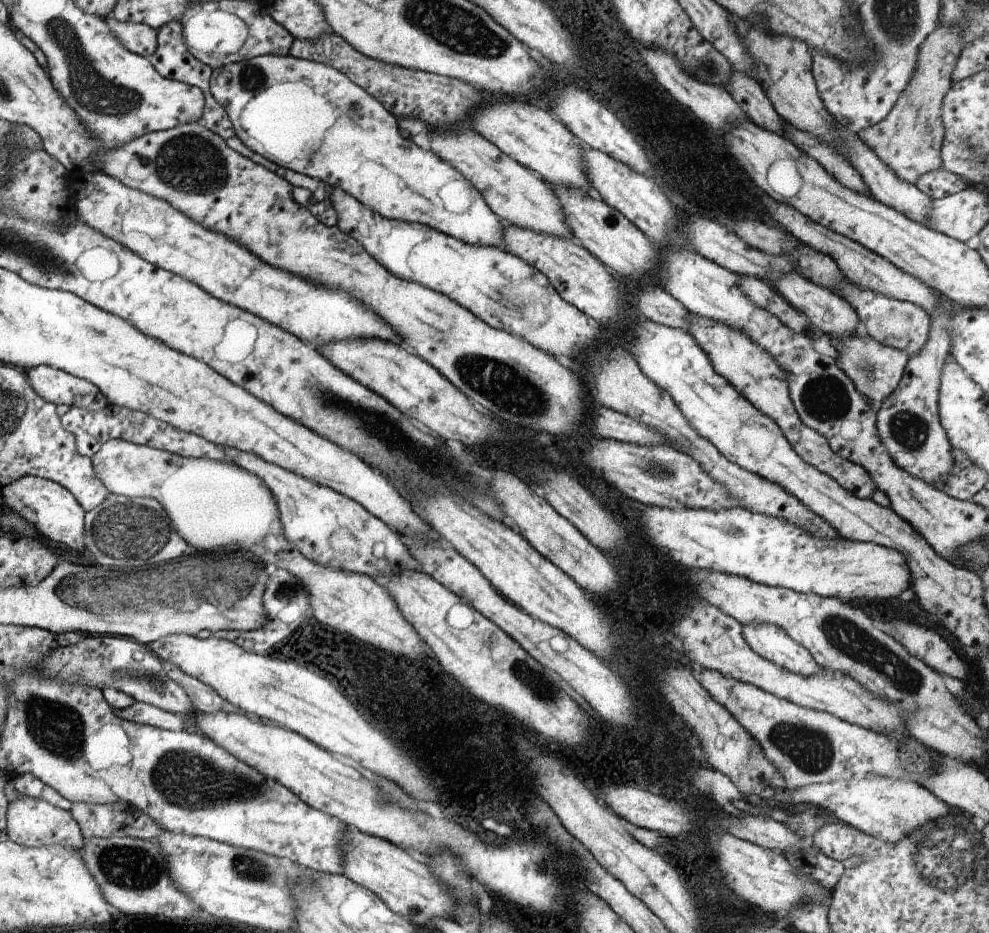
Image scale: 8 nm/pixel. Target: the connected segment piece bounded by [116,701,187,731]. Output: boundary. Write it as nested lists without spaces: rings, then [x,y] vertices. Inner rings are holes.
[[[136,701],[129,708],[116,710],[116,714],[129,722],[154,726],[168,731],[183,731],[187,724],[187,717],[165,712],[141,701]]]

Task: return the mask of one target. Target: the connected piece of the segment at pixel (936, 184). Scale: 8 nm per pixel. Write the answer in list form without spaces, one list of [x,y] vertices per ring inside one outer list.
[[[940,167],[918,178],[915,186],[930,199],[940,199],[965,190],[967,182],[969,181],[964,177]]]

